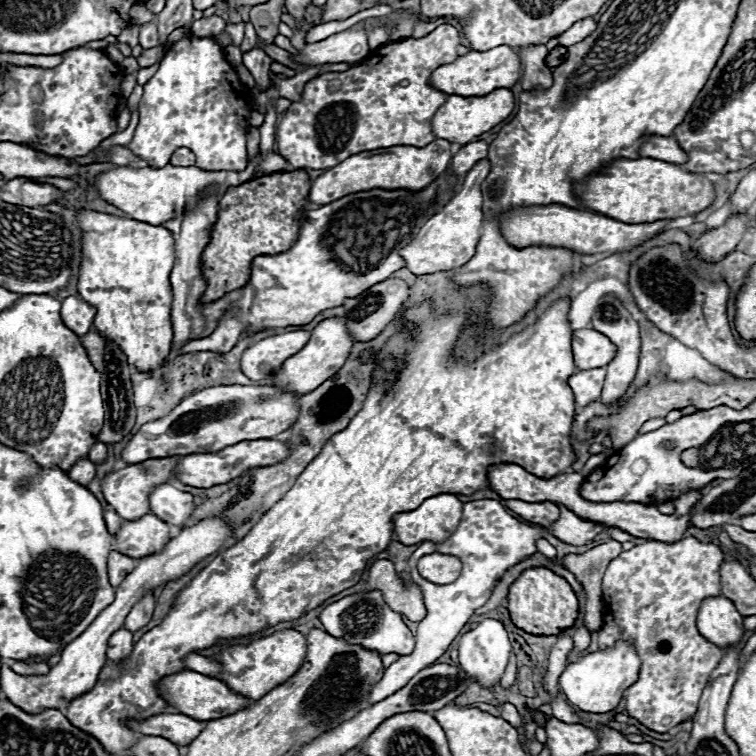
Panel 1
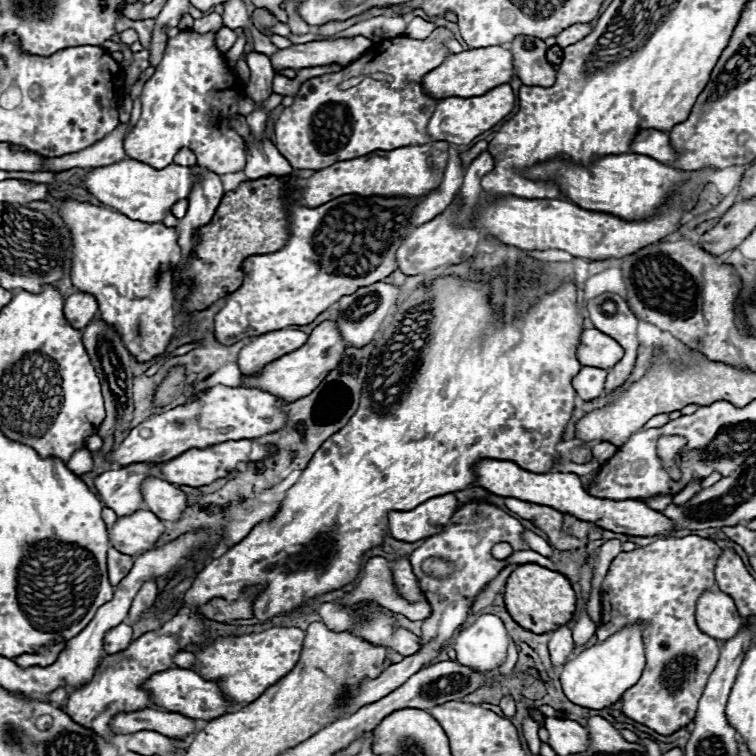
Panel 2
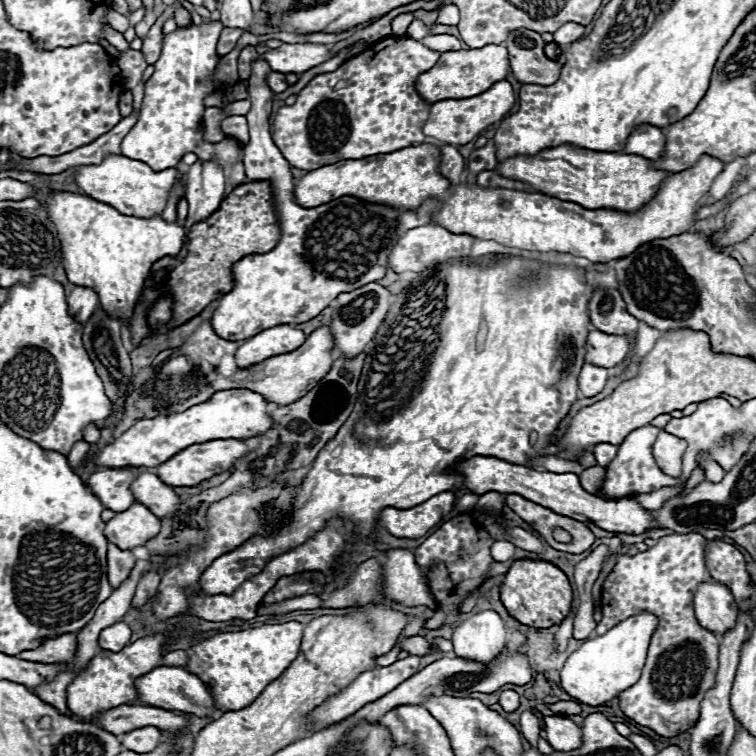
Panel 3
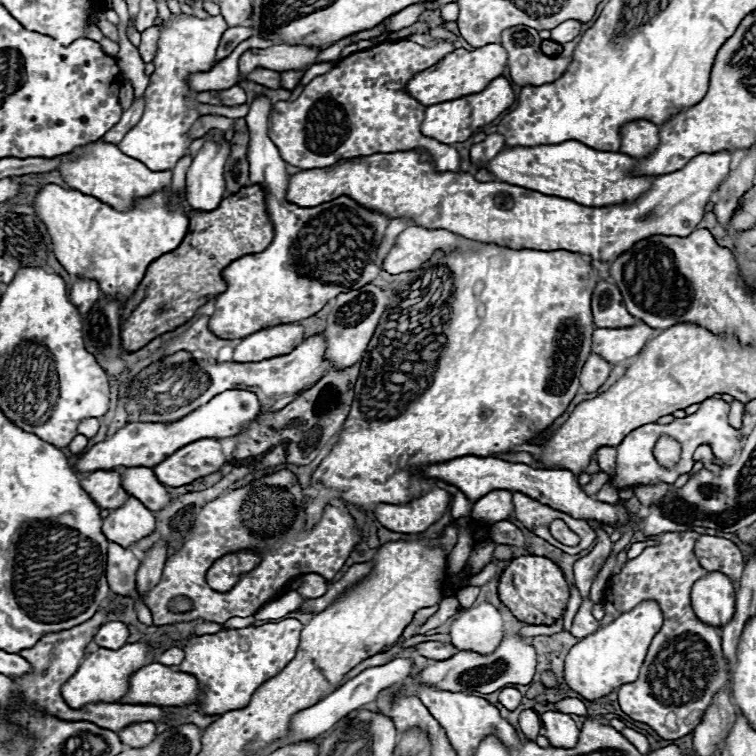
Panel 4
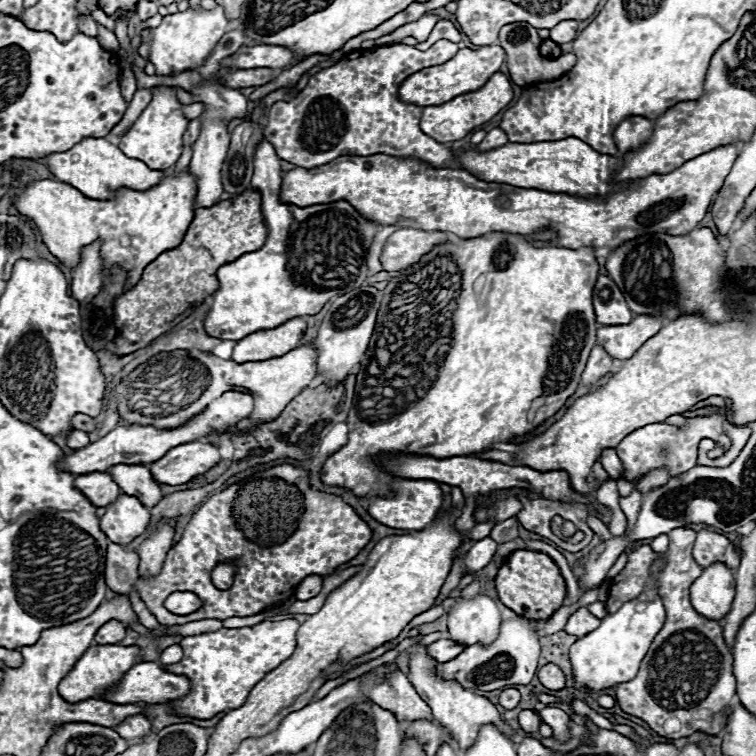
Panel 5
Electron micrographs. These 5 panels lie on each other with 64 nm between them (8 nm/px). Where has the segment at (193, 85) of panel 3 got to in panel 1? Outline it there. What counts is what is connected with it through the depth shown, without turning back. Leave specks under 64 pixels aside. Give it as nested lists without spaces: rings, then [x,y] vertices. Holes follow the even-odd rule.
[[[186,36],[170,44],[158,72],[144,84],[140,122],[128,148],[154,168],[166,166],[174,150],[190,148],[202,170],[240,172],[248,164],[246,134],[252,114],[252,94],[246,90],[216,40]]]

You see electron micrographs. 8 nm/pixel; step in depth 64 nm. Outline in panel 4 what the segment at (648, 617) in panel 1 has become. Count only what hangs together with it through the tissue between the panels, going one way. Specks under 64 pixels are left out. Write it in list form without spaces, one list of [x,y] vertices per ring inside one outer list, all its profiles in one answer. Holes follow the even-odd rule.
[[[666,532],[658,546],[644,548],[640,556],[624,562],[620,572],[612,576],[612,584],[606,584],[602,598],[606,612],[600,622],[602,628],[644,600],[654,600],[660,606],[664,624],[652,638],[638,680],[618,688],[616,692],[622,712],[636,722],[652,726],[664,740],[690,734],[694,726],[702,722],[706,702],[710,702],[710,698],[728,682],[726,662],[720,648],[720,632],[718,628],[696,620],[690,606],[692,584],[708,574],[694,554],[698,538],[700,534],[696,532]],[[668,714],[674,714],[676,730],[666,728]]]

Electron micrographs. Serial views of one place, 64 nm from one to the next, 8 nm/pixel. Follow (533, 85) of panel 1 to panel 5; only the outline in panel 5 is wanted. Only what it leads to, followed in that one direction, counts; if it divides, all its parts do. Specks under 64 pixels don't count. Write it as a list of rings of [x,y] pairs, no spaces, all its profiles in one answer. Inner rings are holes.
[[[514,22],[500,30],[500,46],[506,50],[506,62],[508,62],[510,78],[514,84],[526,86],[526,84],[534,84],[534,82],[550,82],[554,78],[560,78],[566,70],[570,70],[570,66],[574,66],[574,62],[576,62],[574,54],[564,54],[564,58],[560,56],[556,60],[540,56],[538,53],[541,42],[542,39],[536,32],[536,28],[532,28],[526,22]]]

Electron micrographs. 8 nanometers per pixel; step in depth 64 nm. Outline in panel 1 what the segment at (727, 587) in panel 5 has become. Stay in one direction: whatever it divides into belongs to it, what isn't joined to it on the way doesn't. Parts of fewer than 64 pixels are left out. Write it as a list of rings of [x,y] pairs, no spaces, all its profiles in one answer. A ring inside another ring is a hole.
[[[724,596],[706,598],[698,612],[700,634],[720,648],[736,646],[744,638],[742,616],[736,612],[734,604]]]

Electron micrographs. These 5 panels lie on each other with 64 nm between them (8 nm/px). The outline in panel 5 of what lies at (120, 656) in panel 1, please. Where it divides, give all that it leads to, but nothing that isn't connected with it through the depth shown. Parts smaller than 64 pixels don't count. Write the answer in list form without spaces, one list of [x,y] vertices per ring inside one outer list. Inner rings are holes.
[[[110,620],[106,622],[98,632],[96,632],[96,644],[106,646],[106,644],[120,644],[126,636],[126,626],[118,620]]]

